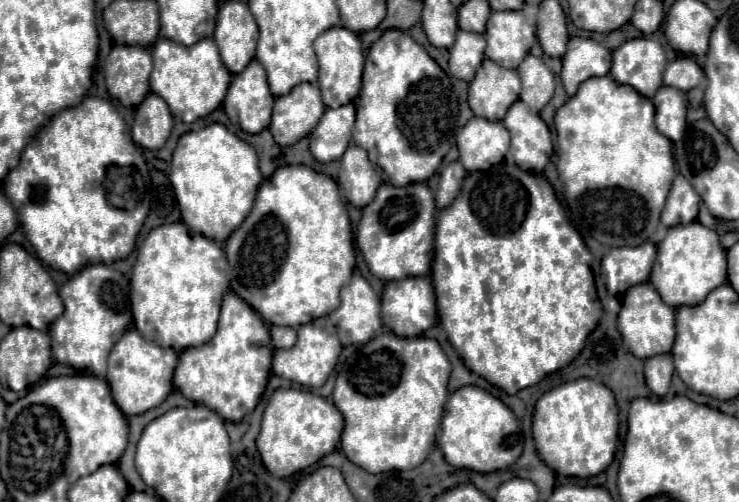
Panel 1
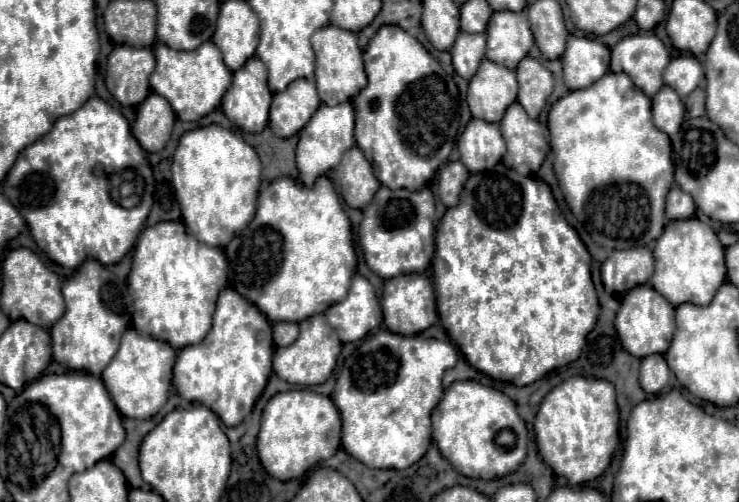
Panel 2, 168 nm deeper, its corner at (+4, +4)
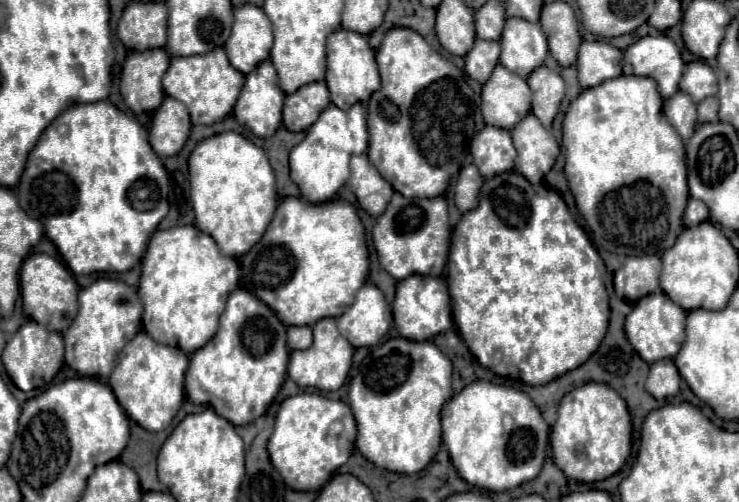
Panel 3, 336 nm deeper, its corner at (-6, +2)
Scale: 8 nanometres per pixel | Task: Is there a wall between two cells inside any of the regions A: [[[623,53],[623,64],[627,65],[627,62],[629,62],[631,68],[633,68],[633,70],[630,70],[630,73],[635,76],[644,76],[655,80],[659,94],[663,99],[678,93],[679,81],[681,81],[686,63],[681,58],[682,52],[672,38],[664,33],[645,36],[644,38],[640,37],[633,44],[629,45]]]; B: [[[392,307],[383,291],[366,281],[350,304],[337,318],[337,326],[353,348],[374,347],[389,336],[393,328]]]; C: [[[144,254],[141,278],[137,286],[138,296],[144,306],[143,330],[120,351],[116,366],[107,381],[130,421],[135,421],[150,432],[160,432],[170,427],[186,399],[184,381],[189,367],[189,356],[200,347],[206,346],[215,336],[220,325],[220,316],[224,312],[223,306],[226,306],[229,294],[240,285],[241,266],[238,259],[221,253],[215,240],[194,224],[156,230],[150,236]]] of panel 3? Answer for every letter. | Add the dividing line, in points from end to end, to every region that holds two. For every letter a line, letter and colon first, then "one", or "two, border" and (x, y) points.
A: one
B: one
C: two, border (143, 329), (156, 341), (168, 345), (177, 345), (188, 356)

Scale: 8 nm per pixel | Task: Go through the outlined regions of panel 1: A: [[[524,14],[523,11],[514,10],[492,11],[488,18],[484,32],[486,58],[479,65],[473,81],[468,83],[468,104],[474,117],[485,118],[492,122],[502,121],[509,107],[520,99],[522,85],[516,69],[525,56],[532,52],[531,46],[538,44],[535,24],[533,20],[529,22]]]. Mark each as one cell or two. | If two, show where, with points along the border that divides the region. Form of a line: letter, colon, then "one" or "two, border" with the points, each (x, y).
A: two, border (486, 58), (492, 59), (504, 67), (515, 69)

